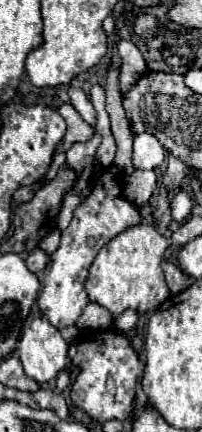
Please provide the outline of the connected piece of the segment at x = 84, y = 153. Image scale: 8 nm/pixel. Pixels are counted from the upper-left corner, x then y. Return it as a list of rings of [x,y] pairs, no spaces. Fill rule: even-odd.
[[[96,133],[96,135],[94,135],[90,141],[86,141],[86,143],[74,143],[74,145],[66,151],[66,163],[80,175],[84,167],[88,167],[88,165],[94,163],[94,153],[96,153],[100,141],[102,141],[102,139],[100,139],[100,135]]]

